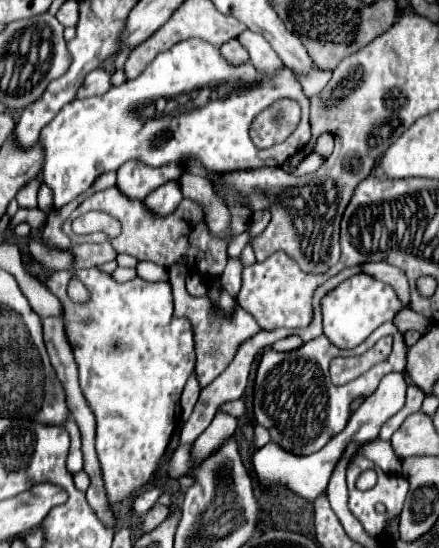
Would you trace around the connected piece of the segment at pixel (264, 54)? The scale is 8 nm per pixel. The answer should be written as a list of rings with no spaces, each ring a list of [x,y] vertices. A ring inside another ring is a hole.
[[[246,29],[246,31],[238,37],[238,41],[248,49],[250,61],[252,61],[252,65],[254,65],[258,71],[262,71],[262,73],[274,73],[274,71],[278,71],[278,69],[282,67],[282,61],[280,61],[280,57],[276,55],[276,51],[274,51],[274,49],[270,47],[270,43],[268,43],[264,37],[260,37],[258,33]]]

